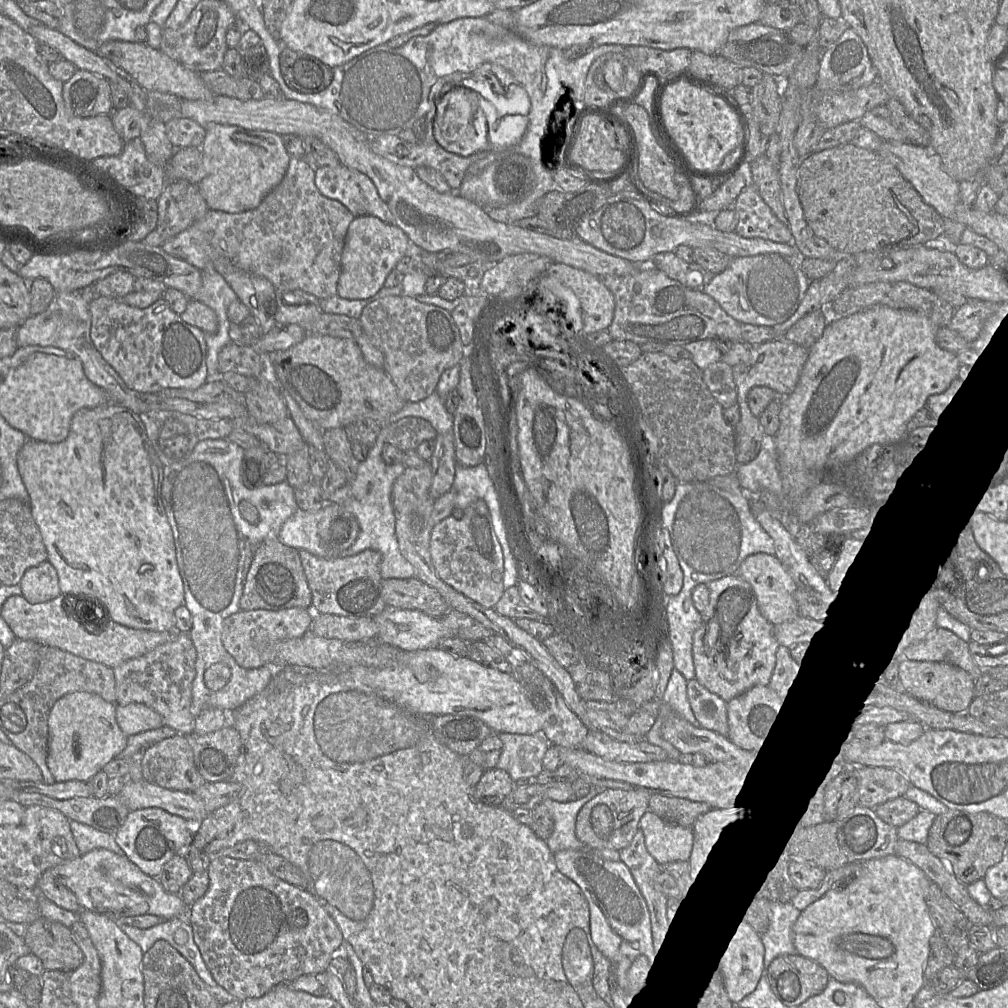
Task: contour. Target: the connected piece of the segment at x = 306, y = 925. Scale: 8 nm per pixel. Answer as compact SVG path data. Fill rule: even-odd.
M230 857L213 858L208 867L209 887L207 892L190 907L190 923L193 937L202 958L215 981L233 997L239 1000L258 998L278 984L286 984L306 974L325 972L331 959L341 951L344 941L342 932L329 913L305 889L299 888L273 875L265 865L257 860L235 859Z

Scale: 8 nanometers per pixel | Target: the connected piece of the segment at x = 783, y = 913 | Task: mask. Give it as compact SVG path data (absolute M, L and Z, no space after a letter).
M768 900L769 927L761 936L764 945L763 969L768 976L768 967L773 959L781 955L796 955L792 927L801 911L791 902L782 903Z

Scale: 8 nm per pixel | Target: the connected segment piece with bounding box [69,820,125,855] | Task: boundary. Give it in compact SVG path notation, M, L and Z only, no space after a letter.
M70 820L69 822L74 840L81 855L97 848L104 848L118 855L125 855L117 844L115 836L75 820Z

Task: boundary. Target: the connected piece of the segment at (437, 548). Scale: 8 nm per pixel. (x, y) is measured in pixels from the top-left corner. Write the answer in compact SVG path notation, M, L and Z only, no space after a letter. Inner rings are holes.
M477 499L465 508L462 519L450 515L433 527L430 554L441 580L483 607L495 607L505 591L504 557L488 506L483 499Z

